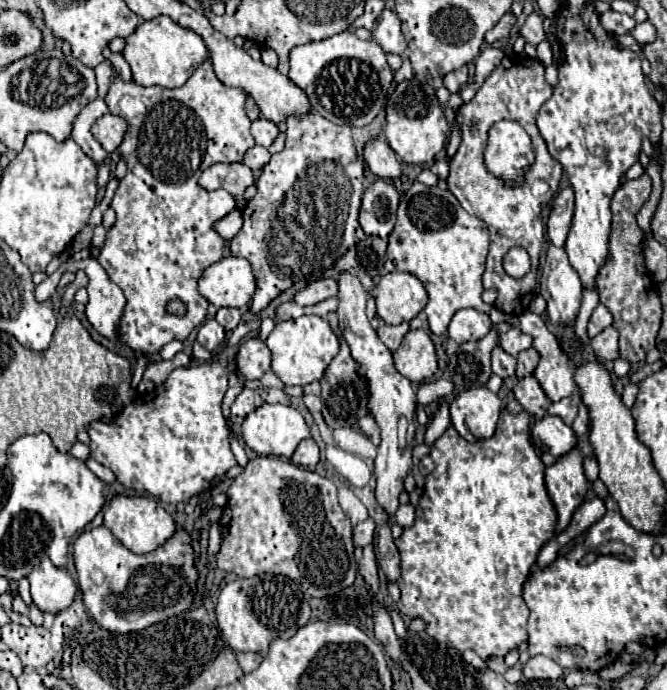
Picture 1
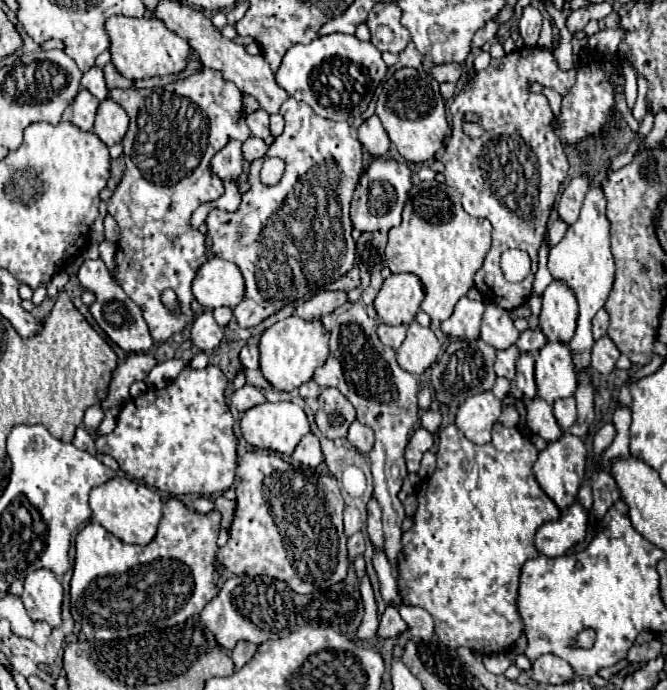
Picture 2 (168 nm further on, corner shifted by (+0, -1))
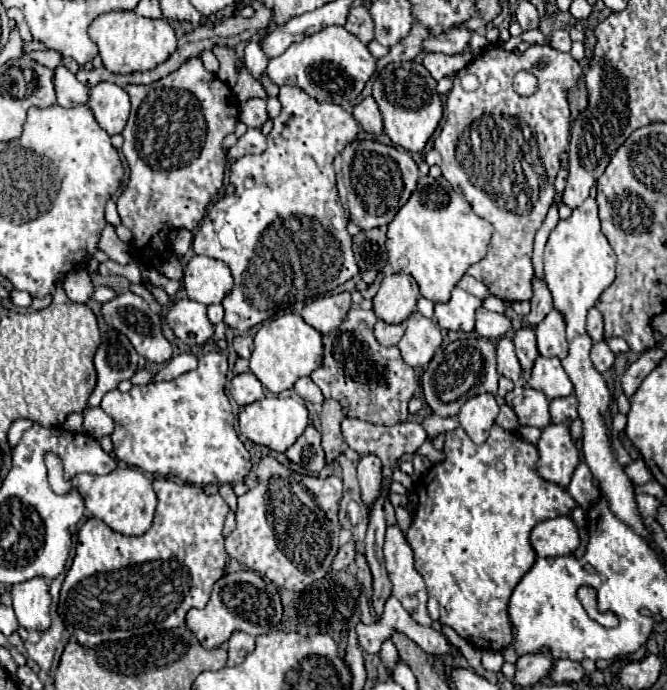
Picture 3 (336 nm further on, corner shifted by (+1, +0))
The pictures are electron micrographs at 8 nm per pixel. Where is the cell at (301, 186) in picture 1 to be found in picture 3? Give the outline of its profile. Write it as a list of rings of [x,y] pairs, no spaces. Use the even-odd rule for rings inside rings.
[[[282,85],[278,99],[282,103],[282,111],[268,133],[266,151],[260,155],[246,155],[230,165],[230,183],[236,191],[222,197],[208,209],[192,241],[196,255],[220,259],[228,265],[234,285],[222,301],[224,323],[240,333],[276,317],[278,313],[290,311],[296,303],[306,303],[314,297],[326,295],[358,275],[352,237],[346,231],[348,217],[338,201],[336,173],[332,167],[334,157],[356,139],[358,123],[342,105],[318,103],[300,87]]]

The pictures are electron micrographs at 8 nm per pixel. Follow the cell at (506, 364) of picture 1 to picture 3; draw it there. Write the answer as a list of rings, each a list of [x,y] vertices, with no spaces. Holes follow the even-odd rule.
[[[502,337],[498,343],[498,373],[512,381],[518,381],[522,375],[518,357],[514,353],[514,343],[508,337]]]

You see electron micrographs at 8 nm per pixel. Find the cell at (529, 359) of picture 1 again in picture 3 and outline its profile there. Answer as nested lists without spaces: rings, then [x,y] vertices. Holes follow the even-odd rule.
[[[534,275],[534,281],[532,281],[532,289],[534,289],[534,295],[530,299],[532,311],[526,317],[526,325],[536,327],[552,311],[552,295],[550,295],[550,289],[548,289],[546,281],[536,277],[536,275]]]

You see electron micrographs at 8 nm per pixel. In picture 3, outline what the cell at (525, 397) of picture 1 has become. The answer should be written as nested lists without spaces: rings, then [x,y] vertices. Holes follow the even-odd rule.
[[[522,325],[522,327],[516,331],[516,335],[514,335],[514,345],[516,345],[518,361],[520,361],[522,369],[528,373],[528,371],[532,369],[534,359],[538,357],[534,327],[530,327],[530,325]]]

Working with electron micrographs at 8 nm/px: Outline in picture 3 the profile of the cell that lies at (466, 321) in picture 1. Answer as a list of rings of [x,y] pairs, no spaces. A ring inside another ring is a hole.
[[[454,287],[450,301],[434,305],[434,319],[442,329],[452,331],[472,331],[474,329],[474,311],[482,301],[460,287]]]

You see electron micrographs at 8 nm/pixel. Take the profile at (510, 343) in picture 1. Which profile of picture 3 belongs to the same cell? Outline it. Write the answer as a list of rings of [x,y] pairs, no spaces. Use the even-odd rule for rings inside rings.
[[[484,307],[476,309],[476,333],[480,333],[482,337],[488,339],[498,339],[502,335],[506,335],[506,331],[510,329],[510,319],[506,315],[488,311]]]

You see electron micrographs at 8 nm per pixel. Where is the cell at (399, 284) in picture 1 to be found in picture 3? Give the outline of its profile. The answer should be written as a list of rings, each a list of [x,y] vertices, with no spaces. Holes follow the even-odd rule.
[[[386,275],[374,297],[374,313],[386,323],[402,323],[416,311],[418,285],[412,275]]]

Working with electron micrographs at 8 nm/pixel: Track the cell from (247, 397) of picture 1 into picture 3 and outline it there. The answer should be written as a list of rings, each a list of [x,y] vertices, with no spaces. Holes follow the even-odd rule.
[[[240,373],[240,375],[232,377],[232,381],[230,381],[230,395],[240,407],[244,407],[244,405],[250,405],[250,403],[262,399],[264,387],[256,379],[254,373]]]

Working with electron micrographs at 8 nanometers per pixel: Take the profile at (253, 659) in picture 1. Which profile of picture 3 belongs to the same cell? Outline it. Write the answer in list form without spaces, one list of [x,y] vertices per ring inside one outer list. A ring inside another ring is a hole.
[[[236,631],[230,639],[228,639],[228,667],[234,667],[238,663],[244,661],[244,657],[248,653],[254,651],[254,637],[242,631]]]

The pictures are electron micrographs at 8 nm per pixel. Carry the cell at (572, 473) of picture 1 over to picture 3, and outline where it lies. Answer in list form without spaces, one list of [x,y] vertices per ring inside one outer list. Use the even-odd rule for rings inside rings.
[[[554,423],[544,427],[538,439],[538,453],[538,473],[546,481],[554,481],[562,487],[568,487],[570,477],[580,461],[578,449],[570,437],[568,427]]]

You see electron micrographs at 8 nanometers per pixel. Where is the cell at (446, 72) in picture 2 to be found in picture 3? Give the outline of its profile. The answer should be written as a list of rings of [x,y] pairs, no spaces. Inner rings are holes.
[[[462,51],[456,55],[444,55],[444,53],[428,53],[424,57],[424,67],[430,71],[430,75],[438,81],[442,77],[454,75],[456,71],[464,69],[472,61],[470,51]]]

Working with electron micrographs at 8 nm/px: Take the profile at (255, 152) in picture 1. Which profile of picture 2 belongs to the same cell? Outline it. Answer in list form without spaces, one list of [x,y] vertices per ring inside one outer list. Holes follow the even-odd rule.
[[[247,138],[245,142],[243,142],[243,158],[247,160],[247,162],[253,162],[253,160],[257,160],[257,158],[263,158],[265,156],[265,152],[267,152],[267,144],[263,142],[263,140],[259,140],[259,138]]]

